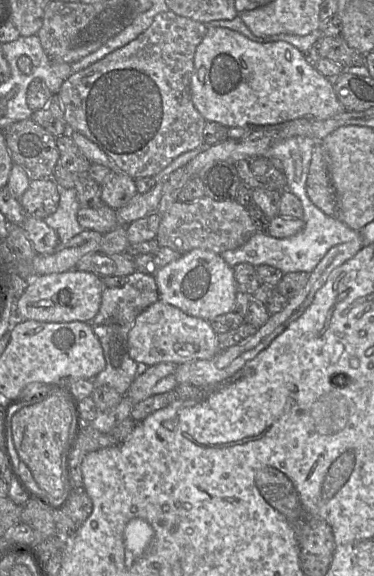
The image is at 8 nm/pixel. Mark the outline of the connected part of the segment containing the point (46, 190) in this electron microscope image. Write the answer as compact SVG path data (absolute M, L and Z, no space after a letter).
M52 178L31 180L19 202L27 215L45 219L59 206L59 188Z

